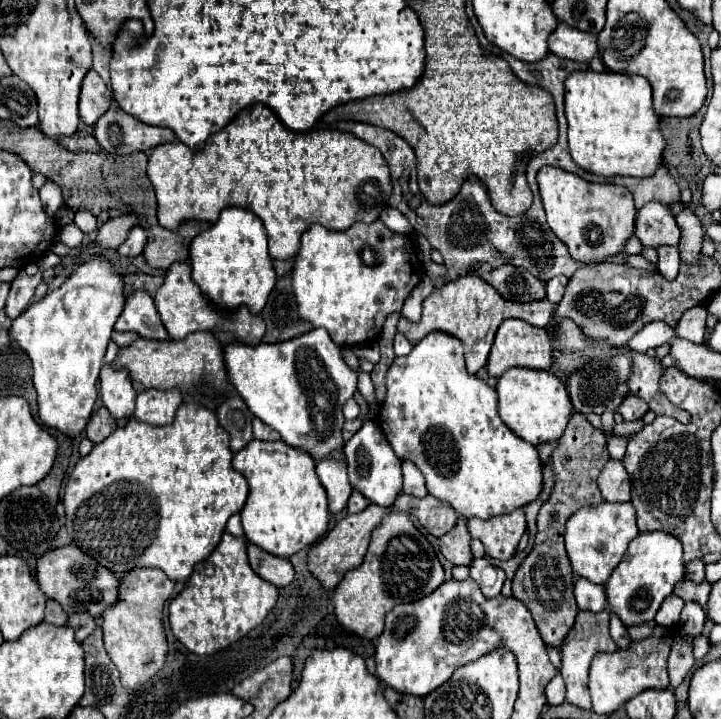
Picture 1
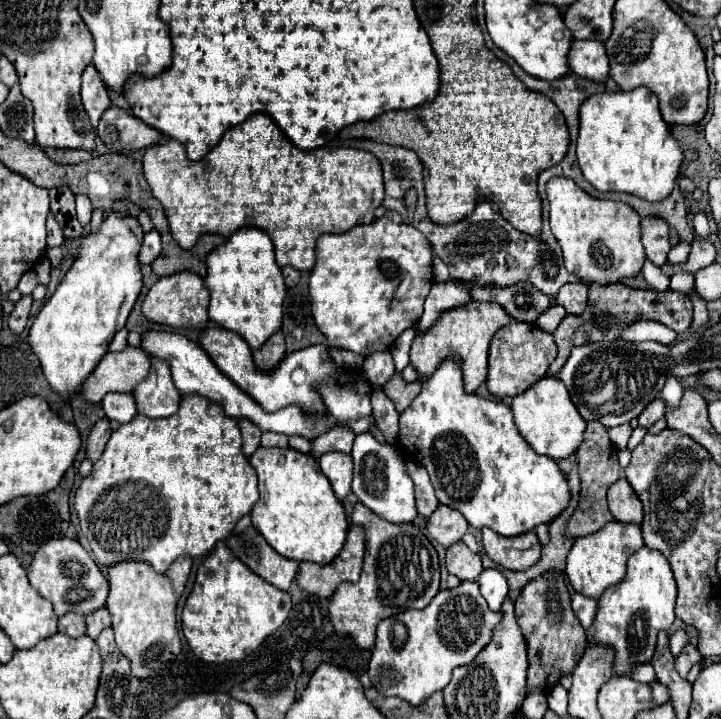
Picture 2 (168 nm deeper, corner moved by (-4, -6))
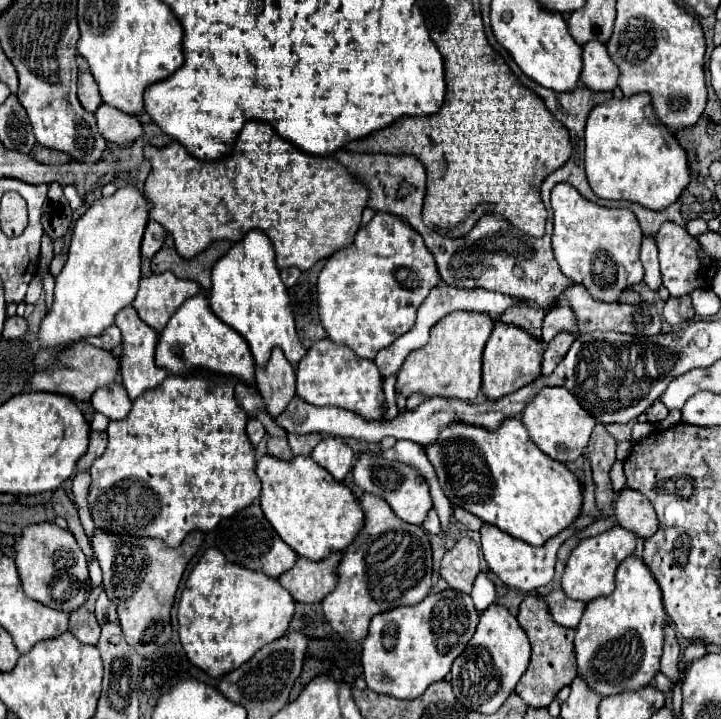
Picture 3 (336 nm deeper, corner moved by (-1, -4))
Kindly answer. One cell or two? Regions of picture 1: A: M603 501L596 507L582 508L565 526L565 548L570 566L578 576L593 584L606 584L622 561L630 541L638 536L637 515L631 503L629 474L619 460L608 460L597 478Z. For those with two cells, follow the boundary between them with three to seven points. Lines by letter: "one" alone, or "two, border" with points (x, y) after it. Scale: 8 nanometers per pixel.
A: two, border (603, 501), (617, 502), (630, 502)

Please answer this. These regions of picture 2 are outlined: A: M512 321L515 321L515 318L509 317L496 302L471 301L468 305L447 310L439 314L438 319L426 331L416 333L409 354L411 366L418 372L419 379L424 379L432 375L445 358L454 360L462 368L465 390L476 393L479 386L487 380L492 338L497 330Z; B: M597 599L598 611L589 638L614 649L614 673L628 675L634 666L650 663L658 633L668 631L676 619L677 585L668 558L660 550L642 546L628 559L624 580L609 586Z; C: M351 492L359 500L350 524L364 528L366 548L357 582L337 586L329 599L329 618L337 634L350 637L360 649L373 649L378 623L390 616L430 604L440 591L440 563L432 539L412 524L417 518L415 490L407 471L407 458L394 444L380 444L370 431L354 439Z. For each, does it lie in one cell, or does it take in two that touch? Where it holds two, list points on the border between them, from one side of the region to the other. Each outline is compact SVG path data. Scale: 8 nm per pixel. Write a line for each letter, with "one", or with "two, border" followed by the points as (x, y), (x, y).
A: one
B: one
C: two, border (358, 501), (388, 521), (411, 523)

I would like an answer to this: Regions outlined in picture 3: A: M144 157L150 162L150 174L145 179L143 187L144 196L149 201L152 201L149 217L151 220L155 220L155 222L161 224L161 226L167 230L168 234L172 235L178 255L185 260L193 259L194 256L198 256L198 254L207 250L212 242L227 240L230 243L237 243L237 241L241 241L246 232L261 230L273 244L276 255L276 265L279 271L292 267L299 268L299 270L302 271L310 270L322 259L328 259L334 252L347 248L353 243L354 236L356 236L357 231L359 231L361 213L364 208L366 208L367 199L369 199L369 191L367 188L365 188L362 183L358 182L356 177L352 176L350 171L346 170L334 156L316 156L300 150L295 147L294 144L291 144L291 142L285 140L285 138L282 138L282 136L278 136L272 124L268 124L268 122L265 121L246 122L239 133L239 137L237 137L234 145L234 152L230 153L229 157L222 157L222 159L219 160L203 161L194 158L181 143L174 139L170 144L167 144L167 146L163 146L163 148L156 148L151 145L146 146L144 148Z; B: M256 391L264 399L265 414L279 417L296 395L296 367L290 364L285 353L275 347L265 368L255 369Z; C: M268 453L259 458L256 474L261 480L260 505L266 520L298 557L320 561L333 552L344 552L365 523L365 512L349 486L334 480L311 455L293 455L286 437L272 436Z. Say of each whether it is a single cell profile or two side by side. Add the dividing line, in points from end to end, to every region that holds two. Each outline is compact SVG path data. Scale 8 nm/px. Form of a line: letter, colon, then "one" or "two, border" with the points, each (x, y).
A: one
B: one
C: two, border (268, 453), (285, 460), (294, 457)

